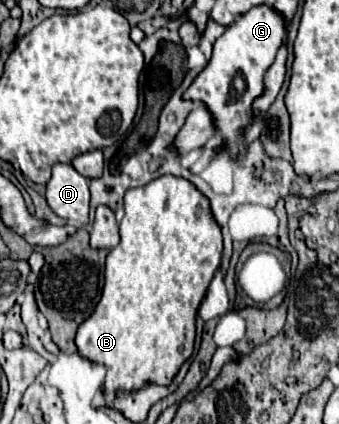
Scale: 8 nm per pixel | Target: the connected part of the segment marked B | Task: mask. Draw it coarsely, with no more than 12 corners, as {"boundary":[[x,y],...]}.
{"boundary":[[162,176],[124,196],[80,324],[104,392],[168,386],[220,268],[208,200]]}

